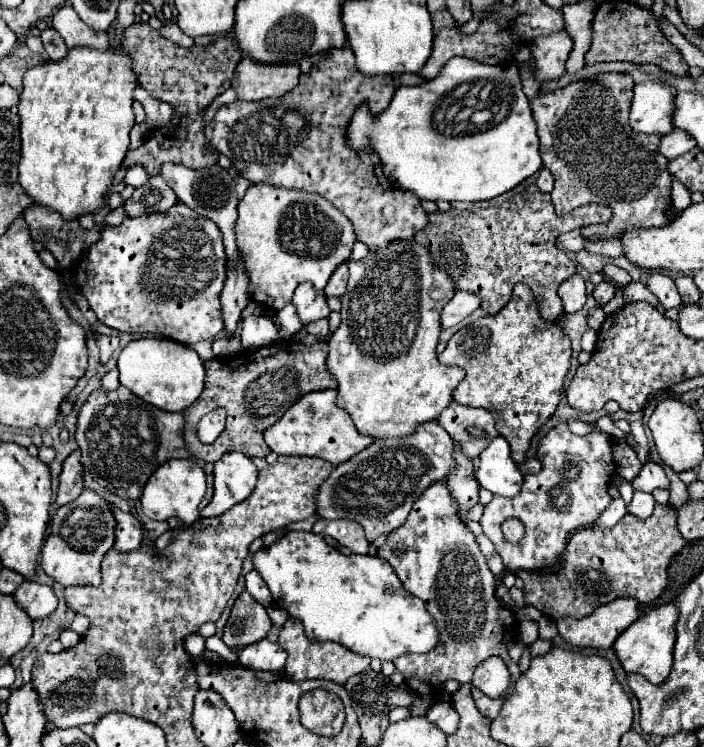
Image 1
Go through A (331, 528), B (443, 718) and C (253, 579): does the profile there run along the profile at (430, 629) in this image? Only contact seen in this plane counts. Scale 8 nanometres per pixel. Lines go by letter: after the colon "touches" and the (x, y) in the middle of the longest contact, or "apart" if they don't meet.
A: touches (317, 534)
B: apart
C: touches (265, 583)

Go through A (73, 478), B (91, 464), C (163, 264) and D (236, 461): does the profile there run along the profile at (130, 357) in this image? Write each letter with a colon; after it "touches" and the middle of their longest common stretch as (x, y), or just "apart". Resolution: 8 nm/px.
A: apart
B: touches (148, 402)
C: touches (170, 338)
D: apart

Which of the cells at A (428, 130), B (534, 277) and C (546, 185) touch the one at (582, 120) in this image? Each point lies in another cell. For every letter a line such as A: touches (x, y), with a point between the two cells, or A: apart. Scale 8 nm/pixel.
A: touches (536, 131)
B: touches (581, 206)
C: touches (552, 176)

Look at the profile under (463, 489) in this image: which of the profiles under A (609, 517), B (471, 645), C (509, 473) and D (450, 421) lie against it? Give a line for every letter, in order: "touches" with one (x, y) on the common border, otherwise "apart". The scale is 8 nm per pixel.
A: apart
B: touches (453, 497)
C: touches (477, 480)
D: touches (462, 449)

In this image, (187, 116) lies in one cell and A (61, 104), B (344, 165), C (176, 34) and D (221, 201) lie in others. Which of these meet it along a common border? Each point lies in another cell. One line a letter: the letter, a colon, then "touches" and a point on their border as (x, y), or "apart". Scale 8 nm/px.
A: touches (132, 63)
B: touches (210, 141)
C: touches (174, 42)
D: touches (185, 165)

